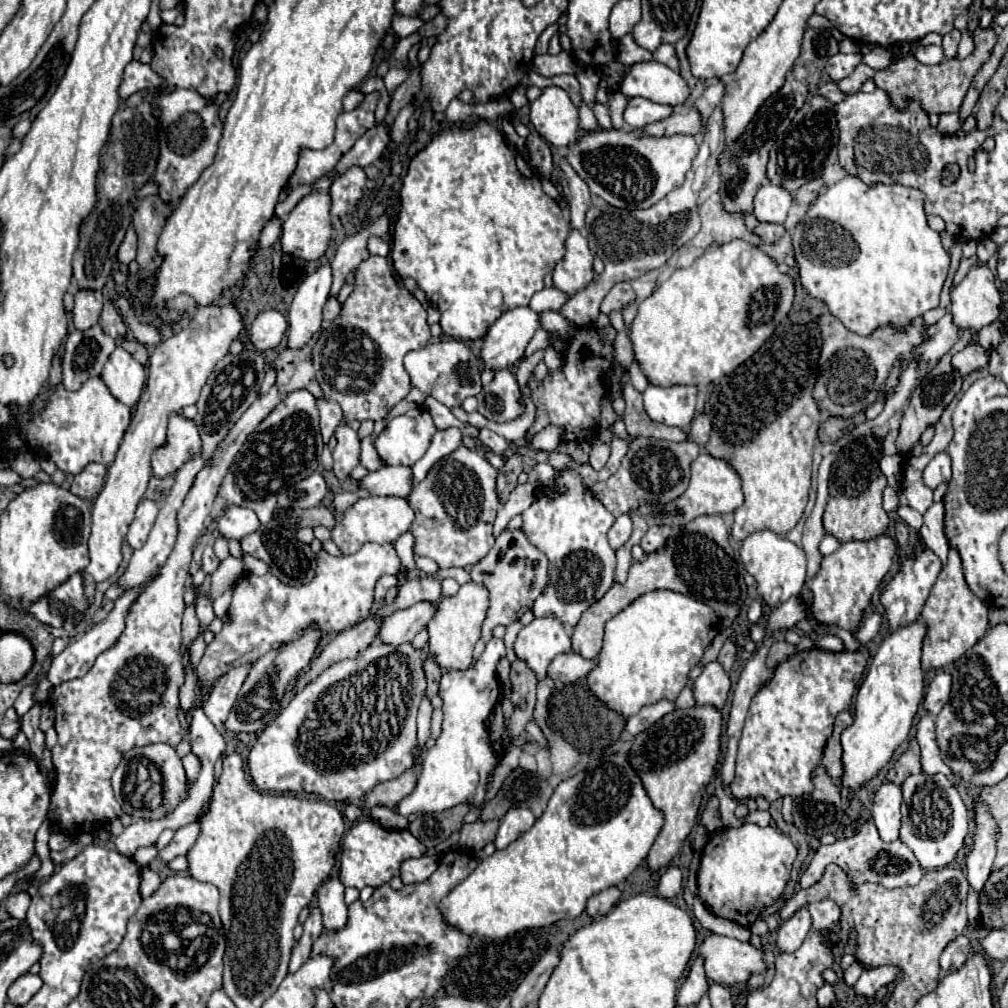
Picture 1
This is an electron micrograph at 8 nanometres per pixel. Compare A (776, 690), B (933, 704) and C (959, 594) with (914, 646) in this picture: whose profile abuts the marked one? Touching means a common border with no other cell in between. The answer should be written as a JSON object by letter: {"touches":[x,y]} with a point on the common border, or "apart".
{"A":{"touches":[857,689]},"B":{"touches":[924,692]},"C":{"touches":[922,644]}}

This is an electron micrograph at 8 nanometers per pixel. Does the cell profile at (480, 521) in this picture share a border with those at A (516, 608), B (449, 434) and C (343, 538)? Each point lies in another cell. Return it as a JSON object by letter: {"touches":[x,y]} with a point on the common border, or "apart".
{"A":{"touches":[486,554]},"B":{"touches":[437,461]},"C":{"touches":[413,511]}}

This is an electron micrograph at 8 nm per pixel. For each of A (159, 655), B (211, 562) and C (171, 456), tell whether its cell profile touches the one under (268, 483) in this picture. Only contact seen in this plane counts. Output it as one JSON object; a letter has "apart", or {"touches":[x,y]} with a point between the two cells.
{"A":{"touches":[245,441]},"B":"apart","C":"apart"}

